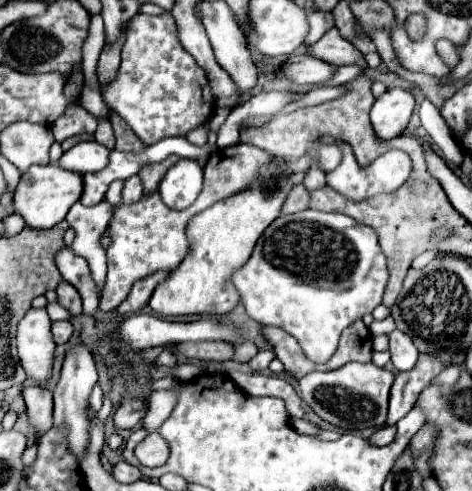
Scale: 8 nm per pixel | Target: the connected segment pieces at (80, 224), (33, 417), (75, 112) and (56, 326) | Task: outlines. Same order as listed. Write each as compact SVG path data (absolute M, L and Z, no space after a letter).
M106 201L98 203L96 207L84 207L82 203L76 203L66 215L66 221L76 231L76 239L70 249L88 261L100 291L106 277L106 249L102 247L102 235L112 215L114 209Z
M32 385L22 391L26 401L26 413L36 431L48 431L52 427L52 391L44 385Z
M70 107L68 113L64 113L64 117L60 117L58 121L52 123L52 133L54 139L58 143L62 143L64 139L72 137L72 135L80 135L80 133L94 133L96 131L96 119L80 107Z
M54 321L54 323L52 323L52 335L54 335L56 345L66 343L66 341L70 339L72 331L74 331L74 327L72 327L70 321Z

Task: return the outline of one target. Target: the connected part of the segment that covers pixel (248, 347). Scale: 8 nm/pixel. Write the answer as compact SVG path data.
M242 343L242 345L236 345L234 347L234 355L232 355L232 361L238 361L238 363L248 363L254 355L258 353L258 347L254 343Z

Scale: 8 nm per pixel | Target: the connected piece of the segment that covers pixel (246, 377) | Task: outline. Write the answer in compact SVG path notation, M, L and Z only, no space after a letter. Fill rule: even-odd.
M230 371L230 379L246 393L254 396L280 397L286 401L286 409L290 413L290 418L300 419L304 415L302 411L302 401L296 395L294 387L286 383L280 377L264 375L264 373L242 373L242 371Z

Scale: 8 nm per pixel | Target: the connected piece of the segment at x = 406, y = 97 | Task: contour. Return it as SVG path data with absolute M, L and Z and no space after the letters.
M388 89L382 93L382 97L376 99L372 111L370 111L370 121L378 137L382 139L392 139L400 135L414 111L414 95L404 89Z

